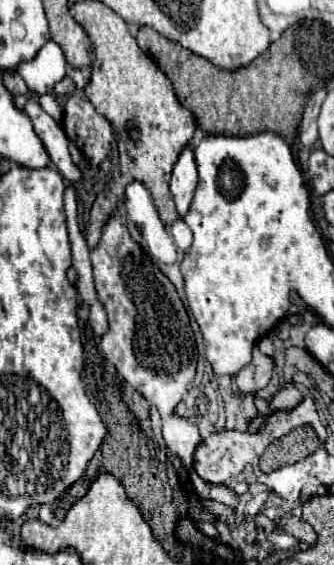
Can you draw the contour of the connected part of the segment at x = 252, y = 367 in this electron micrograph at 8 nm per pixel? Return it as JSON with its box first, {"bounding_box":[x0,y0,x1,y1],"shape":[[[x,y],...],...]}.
{"bounding_box":[236,346,274,394],"shape":[[[254,346],[252,362],[236,374],[236,384],[244,394],[256,394],[270,382],[272,370],[274,370],[274,360],[262,354],[258,346]]]}

